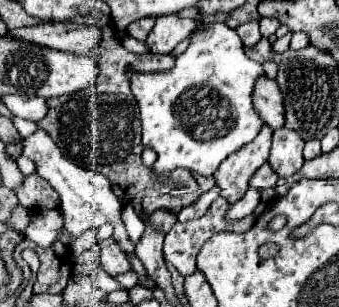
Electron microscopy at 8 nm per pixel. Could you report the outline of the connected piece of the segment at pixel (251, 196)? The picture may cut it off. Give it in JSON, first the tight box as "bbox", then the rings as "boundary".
{"bbox":[229,187,261,219],"boundary":[[[249,187],[247,193],[245,193],[237,203],[231,205],[229,217],[231,217],[231,219],[241,219],[241,217],[245,217],[245,215],[253,215],[255,209],[259,207],[259,203],[261,203],[261,193],[259,193],[259,189]]]}

